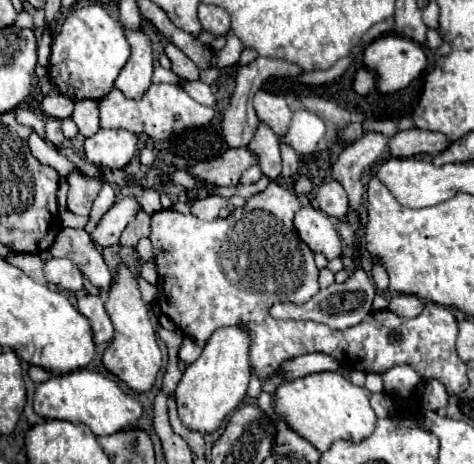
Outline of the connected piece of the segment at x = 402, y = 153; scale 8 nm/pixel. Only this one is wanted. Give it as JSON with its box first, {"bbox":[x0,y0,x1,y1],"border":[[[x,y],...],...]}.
{"bbox":[390,129,448,159],"border":[[[410,129],[410,131],[400,131],[392,137],[390,143],[390,155],[404,159],[404,157],[414,157],[418,153],[430,153],[438,155],[448,147],[448,139],[440,133],[434,131],[422,131],[422,129]]]}

